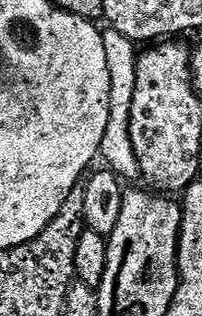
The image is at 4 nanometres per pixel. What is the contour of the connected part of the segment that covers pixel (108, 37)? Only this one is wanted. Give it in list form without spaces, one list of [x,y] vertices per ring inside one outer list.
[[[112,28],[102,31],[104,52],[107,55],[107,72],[111,78],[111,92],[109,93],[109,118],[107,132],[103,136],[100,157],[111,171],[118,177],[128,180],[140,175],[138,158],[135,156],[134,145],[130,136],[131,103],[134,100],[135,80],[137,79],[138,55],[136,45],[122,33]]]

